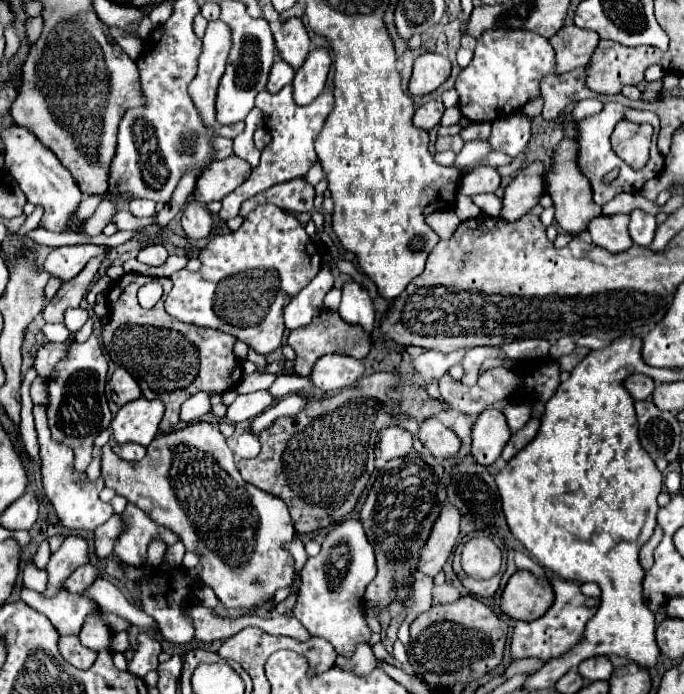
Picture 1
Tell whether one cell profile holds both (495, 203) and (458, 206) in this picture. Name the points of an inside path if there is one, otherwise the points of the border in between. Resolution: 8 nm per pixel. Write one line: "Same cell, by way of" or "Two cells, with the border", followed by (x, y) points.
Two cells, with the border (471, 197), (471, 200), (473, 200), (473, 202), (481, 209), (482, 215)

